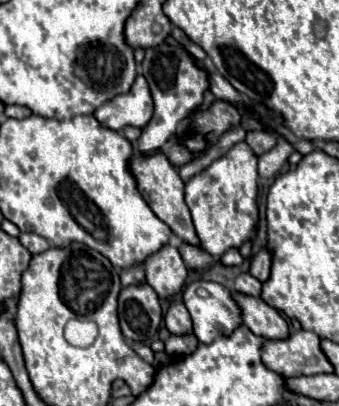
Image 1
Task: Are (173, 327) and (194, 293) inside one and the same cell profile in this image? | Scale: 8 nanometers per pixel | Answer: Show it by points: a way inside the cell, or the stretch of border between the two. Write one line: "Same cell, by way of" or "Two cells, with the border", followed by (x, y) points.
Two cells, with the border (180, 296), (181, 300), (183, 300), (184, 305), (186, 306), (186, 309), (188, 310), (188, 313), (190, 314), (193, 332)

